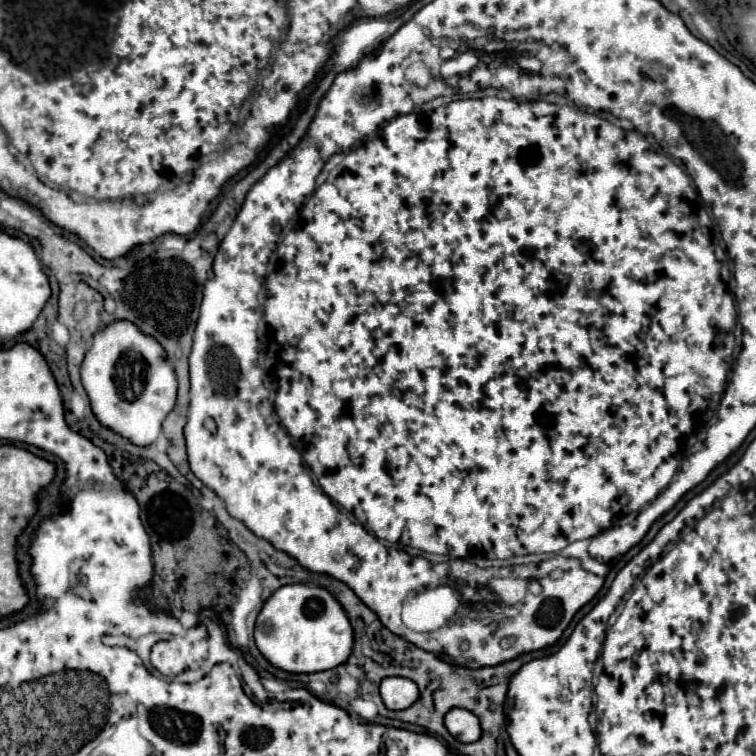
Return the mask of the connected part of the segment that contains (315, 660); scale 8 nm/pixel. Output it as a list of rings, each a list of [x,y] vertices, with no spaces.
[[[286,584],[264,602],[254,628],[262,656],[276,668],[292,674],[310,674],[336,668],[352,654],[352,626],[338,600],[314,584]]]

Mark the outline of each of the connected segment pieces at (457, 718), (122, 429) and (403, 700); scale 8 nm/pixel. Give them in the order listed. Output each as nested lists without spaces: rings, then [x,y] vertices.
[[[452,708],[444,716],[444,726],[458,742],[476,742],[482,734],[478,718],[464,708]]]
[[[112,322],[96,332],[82,364],[82,384],[98,422],[136,446],[156,442],[164,418],[174,408],[178,386],[160,344],[128,322]]]
[[[400,676],[384,678],[380,684],[380,694],[382,694],[386,708],[390,708],[390,710],[404,710],[418,700],[416,684],[412,684],[412,680],[408,680],[408,678],[400,678]]]

